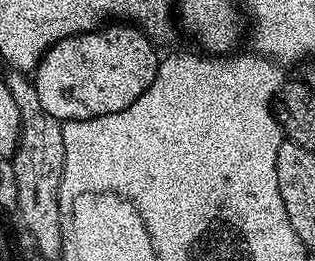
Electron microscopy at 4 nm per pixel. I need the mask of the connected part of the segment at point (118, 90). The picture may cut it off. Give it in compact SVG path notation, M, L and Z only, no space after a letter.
M107 24L53 44L33 71L41 108L62 123L89 120L129 108L157 76L161 54L154 45L134 24Z

